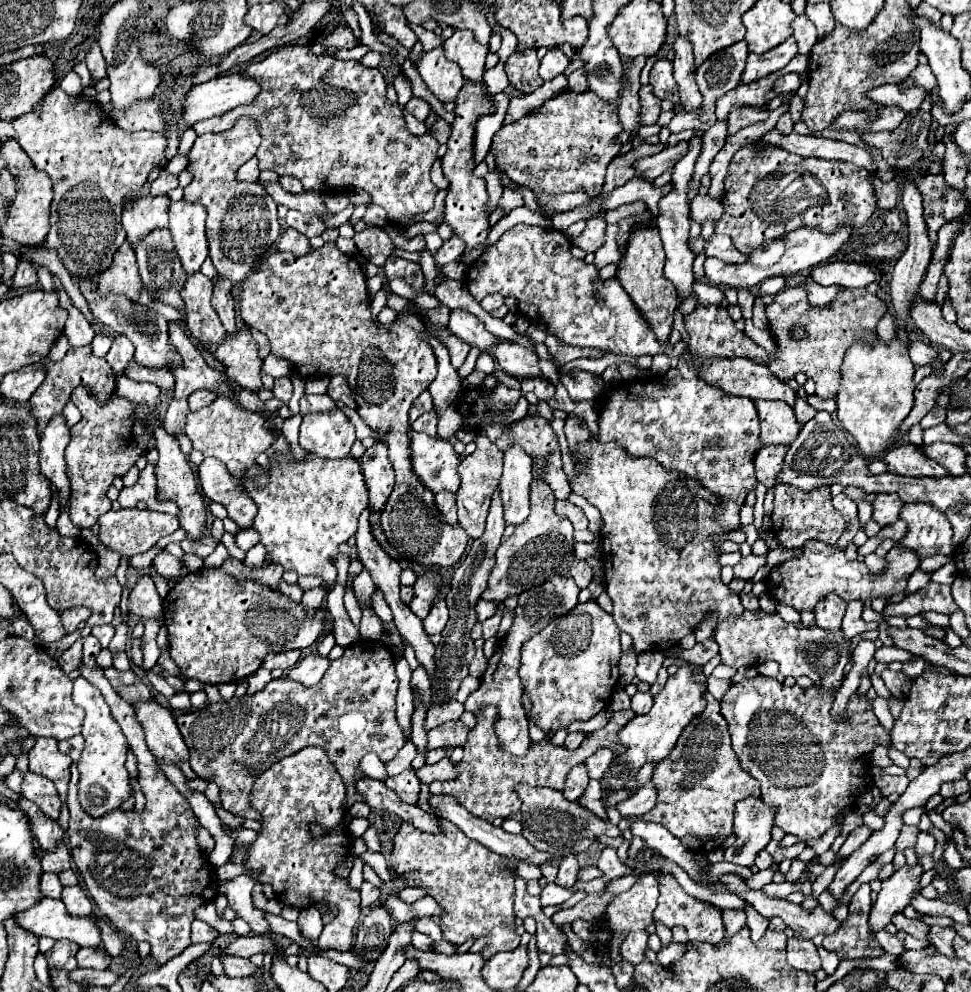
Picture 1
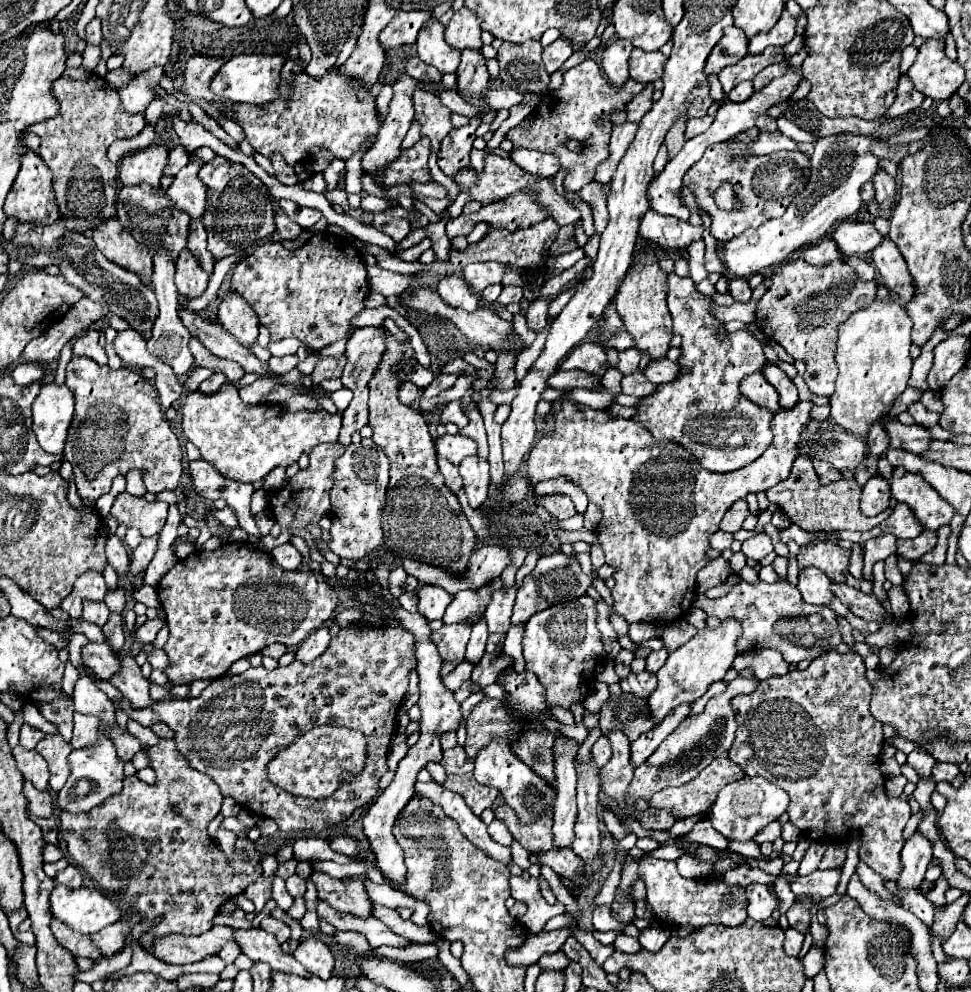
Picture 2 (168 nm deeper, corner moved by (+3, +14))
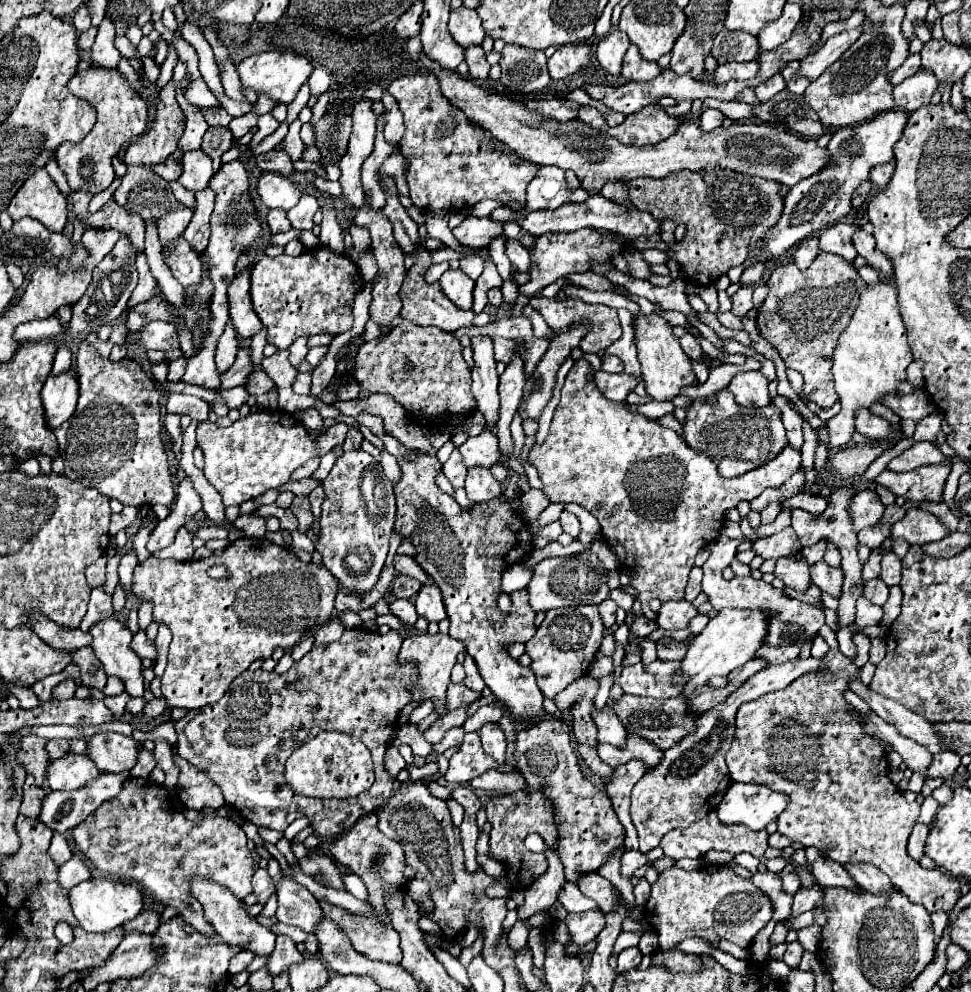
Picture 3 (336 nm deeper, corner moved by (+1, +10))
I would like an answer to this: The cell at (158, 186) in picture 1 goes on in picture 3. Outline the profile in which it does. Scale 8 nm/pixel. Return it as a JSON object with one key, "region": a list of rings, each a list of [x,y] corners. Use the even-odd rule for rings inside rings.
{"region":[[[176,150],[164,164],[154,166],[154,172],[164,180],[178,180],[182,174],[182,150]]]}

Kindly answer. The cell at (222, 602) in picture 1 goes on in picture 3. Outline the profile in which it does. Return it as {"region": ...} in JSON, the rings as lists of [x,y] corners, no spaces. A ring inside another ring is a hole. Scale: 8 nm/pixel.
{"region":[[[238,538],[222,554],[212,554],[202,560],[178,562],[172,558],[162,560],[152,556],[140,562],[134,570],[132,592],[142,600],[154,602],[154,620],[164,622],[172,632],[168,666],[162,676],[162,694],[168,706],[198,710],[206,704],[218,702],[230,682],[254,660],[270,658],[274,648],[290,650],[312,630],[326,624],[334,612],[338,582],[326,568],[316,566],[314,562],[304,564],[286,548],[264,538]],[[210,566],[226,566],[228,578],[210,578],[206,572]]]}

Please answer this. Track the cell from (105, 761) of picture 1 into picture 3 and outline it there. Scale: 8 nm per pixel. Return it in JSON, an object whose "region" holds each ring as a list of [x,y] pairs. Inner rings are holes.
{"region":[[[100,772],[98,778],[94,778],[94,782],[88,782],[86,786],[74,790],[74,792],[50,792],[44,802],[42,802],[42,814],[40,814],[40,822],[44,822],[46,826],[50,826],[52,830],[56,832],[66,832],[74,826],[78,826],[80,822],[86,820],[86,816],[90,816],[102,802],[114,798],[120,794],[122,790],[122,784],[124,780],[130,776],[130,772],[118,772],[118,774],[106,774],[106,772]]]}

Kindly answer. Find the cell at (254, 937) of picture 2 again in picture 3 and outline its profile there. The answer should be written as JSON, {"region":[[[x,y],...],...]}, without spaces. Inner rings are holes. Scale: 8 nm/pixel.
{"region":[[[194,878],[192,880],[192,894],[194,898],[198,898],[198,902],[202,902],[204,906],[204,914],[206,914],[206,920],[214,926],[214,930],[224,938],[224,942],[230,942],[230,946],[242,946],[242,950],[250,950],[254,952],[256,956],[268,956],[272,950],[274,950],[274,942],[276,942],[276,934],[270,932],[268,928],[260,926],[256,922],[256,918],[250,918],[244,908],[242,908],[242,902],[238,898],[234,898],[234,894],[220,886],[220,884],[214,884],[210,880],[204,880],[204,878]]]}

